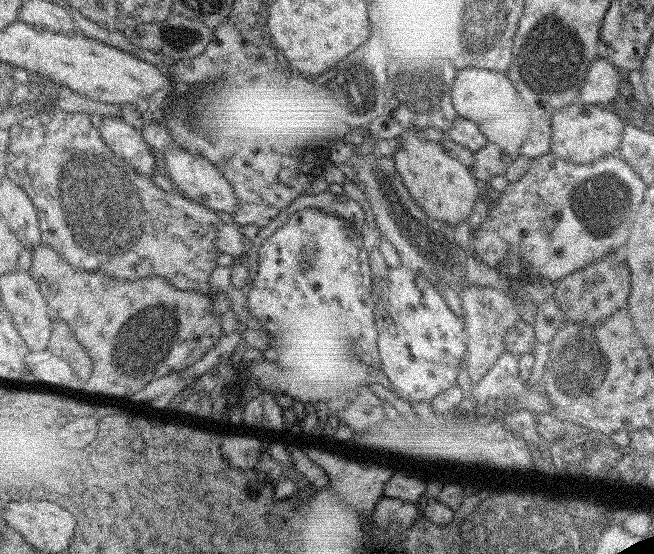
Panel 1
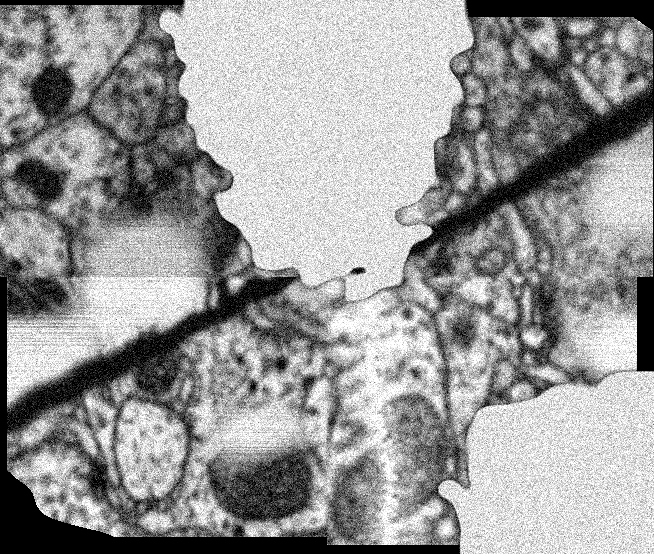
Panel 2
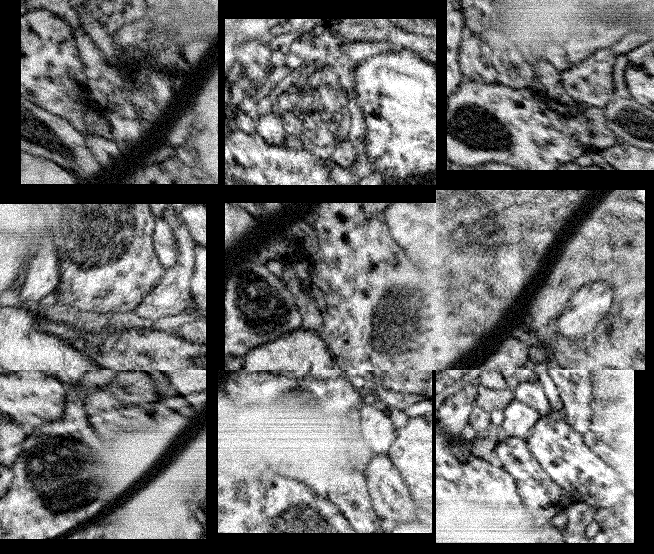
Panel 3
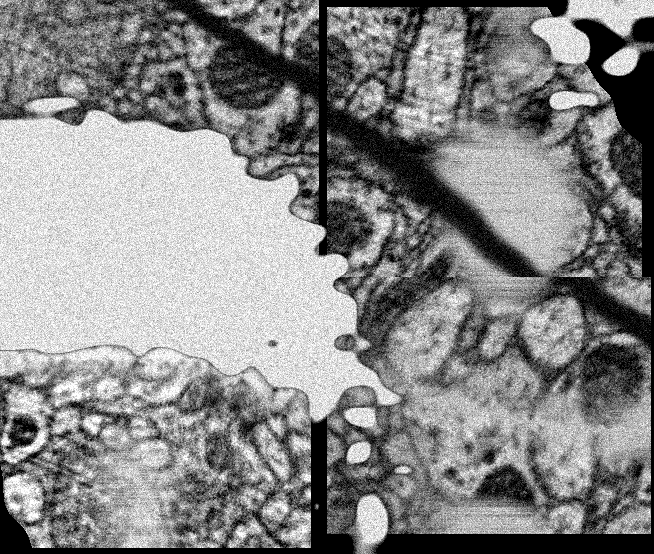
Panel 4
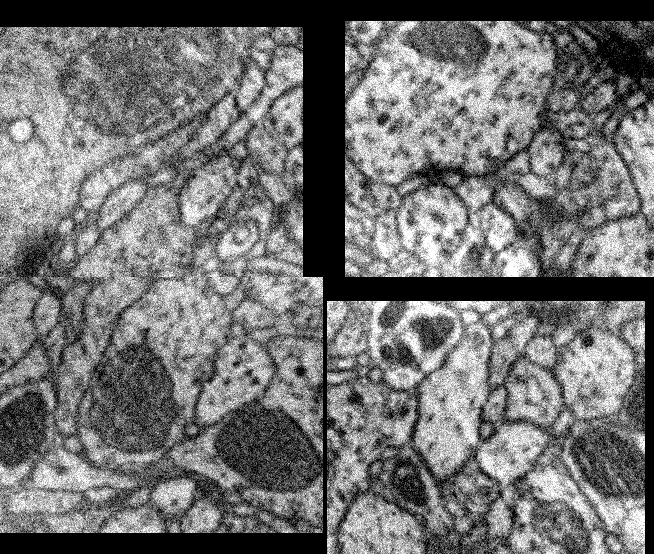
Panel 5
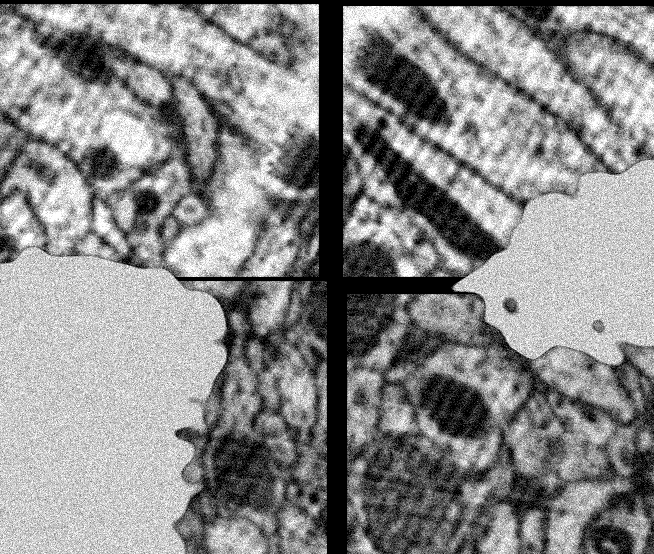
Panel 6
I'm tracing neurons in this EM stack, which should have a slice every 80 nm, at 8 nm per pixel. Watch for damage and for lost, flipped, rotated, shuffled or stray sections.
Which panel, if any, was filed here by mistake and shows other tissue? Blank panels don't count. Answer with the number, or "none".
6

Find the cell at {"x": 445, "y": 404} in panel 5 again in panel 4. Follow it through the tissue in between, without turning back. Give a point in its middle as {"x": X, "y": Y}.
{"x": 426, "y": 335}

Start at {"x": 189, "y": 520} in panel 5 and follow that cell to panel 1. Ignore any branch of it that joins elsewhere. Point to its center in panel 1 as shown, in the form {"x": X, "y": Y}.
{"x": 42, "y": 13}

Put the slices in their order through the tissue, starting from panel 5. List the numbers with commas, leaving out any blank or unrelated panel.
5, 2, 3, 1, 4

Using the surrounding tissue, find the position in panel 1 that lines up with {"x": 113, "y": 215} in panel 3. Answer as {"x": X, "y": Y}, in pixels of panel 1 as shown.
{"x": 86, "y": 209}

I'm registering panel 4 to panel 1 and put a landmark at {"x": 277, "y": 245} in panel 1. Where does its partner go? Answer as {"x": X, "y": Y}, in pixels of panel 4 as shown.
{"x": 346, "y": 192}

